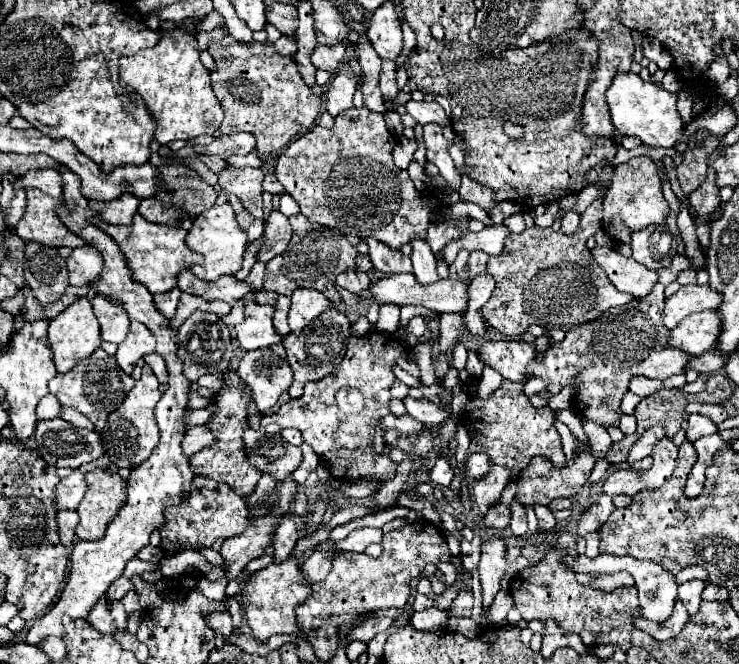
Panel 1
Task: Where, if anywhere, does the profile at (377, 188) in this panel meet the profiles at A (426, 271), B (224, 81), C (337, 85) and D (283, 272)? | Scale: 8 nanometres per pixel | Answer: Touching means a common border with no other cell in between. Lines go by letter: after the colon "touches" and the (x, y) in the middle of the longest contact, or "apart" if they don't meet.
A: touches (418, 237)
B: touches (296, 138)
C: touches (343, 111)
D: touches (321, 224)

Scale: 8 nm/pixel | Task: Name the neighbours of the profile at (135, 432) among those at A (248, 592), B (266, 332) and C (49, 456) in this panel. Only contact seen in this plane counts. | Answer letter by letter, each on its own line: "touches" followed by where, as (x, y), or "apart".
A: apart
B: apart
C: touches (102, 443)

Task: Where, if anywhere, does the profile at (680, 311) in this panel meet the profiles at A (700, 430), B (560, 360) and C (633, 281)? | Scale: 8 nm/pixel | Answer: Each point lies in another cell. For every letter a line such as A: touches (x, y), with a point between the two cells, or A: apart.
A: apart
B: touches (662, 316)
C: apart

